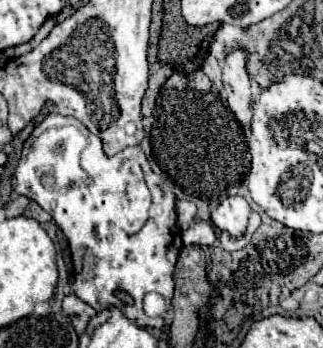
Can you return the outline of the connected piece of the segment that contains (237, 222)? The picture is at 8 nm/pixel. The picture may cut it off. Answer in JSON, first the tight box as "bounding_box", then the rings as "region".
{"bounding_box":[211,196,251,240],"region":[[[243,196],[225,198],[215,210],[211,210],[211,224],[221,232],[227,232],[231,240],[245,236],[251,206]]]}

